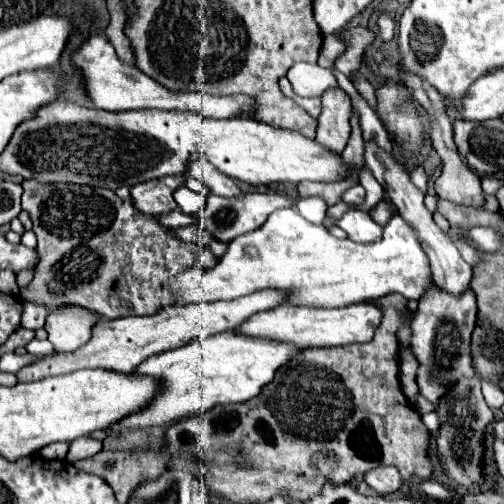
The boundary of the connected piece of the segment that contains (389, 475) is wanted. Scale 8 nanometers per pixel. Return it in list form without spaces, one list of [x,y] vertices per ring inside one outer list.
[[[380,466],[380,468],[368,470],[364,474],[364,482],[380,494],[392,494],[402,486],[400,472],[392,466]]]

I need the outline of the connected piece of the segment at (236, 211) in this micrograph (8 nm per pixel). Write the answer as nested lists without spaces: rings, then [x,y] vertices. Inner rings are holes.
[[[242,192],[240,196],[234,196],[234,198],[222,198],[222,196],[212,194],[210,200],[208,200],[206,210],[198,216],[198,220],[200,220],[200,226],[206,228],[214,238],[218,238],[218,240],[222,240],[222,242],[232,242],[236,236],[260,228],[260,226],[268,220],[268,216],[270,216],[274,210],[290,208],[290,206],[294,206],[296,202],[298,202],[298,198],[292,198],[292,196],[288,196],[288,194]]]

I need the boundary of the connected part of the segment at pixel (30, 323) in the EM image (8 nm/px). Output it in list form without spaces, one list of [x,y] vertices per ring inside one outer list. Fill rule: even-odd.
[[[22,300],[24,304],[24,310],[22,310],[22,328],[28,328],[28,330],[38,330],[44,326],[46,322],[46,314],[48,310],[42,306],[42,304],[34,304],[34,302],[28,302],[28,300]]]

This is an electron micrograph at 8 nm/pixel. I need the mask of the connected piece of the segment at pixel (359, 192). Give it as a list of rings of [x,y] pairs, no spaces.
[[[356,184],[356,186],[348,188],[348,190],[342,194],[342,200],[344,200],[346,204],[360,206],[362,200],[364,200],[364,188],[362,188],[362,184]]]

